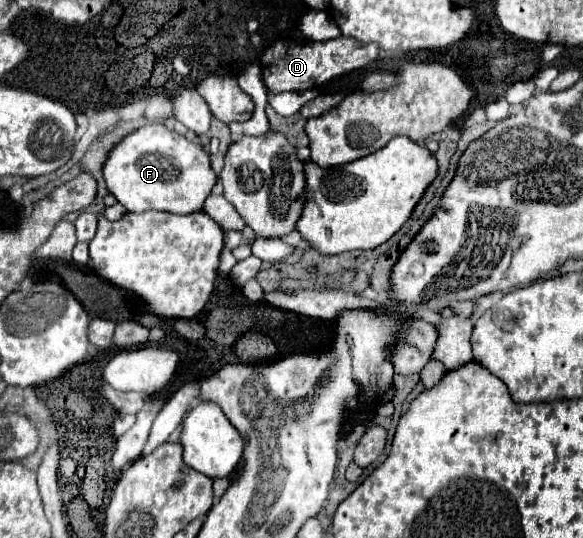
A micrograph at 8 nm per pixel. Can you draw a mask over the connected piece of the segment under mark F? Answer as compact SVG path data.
M148 123L118 141L106 155L102 177L108 193L114 195L126 211L134 213L168 211L174 215L188 215L200 211L216 183L210 157L202 145L160 123Z

